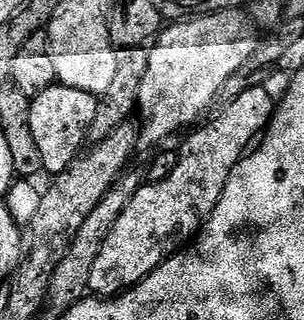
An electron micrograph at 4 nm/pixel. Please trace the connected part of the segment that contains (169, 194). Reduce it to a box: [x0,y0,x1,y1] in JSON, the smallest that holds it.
[90,85,275,299]

